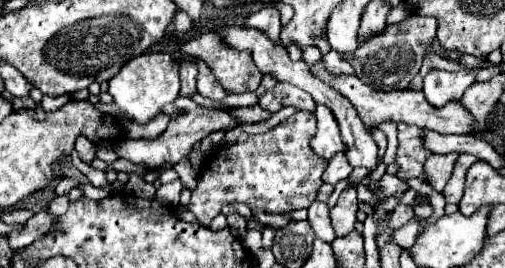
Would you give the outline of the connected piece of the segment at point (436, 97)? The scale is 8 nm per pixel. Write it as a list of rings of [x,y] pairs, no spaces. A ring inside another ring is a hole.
[[[461,69],[457,73],[431,71],[425,77],[423,93],[429,103],[433,103],[435,107],[443,107],[447,101],[463,97],[463,93],[477,81],[477,71],[479,69]]]

